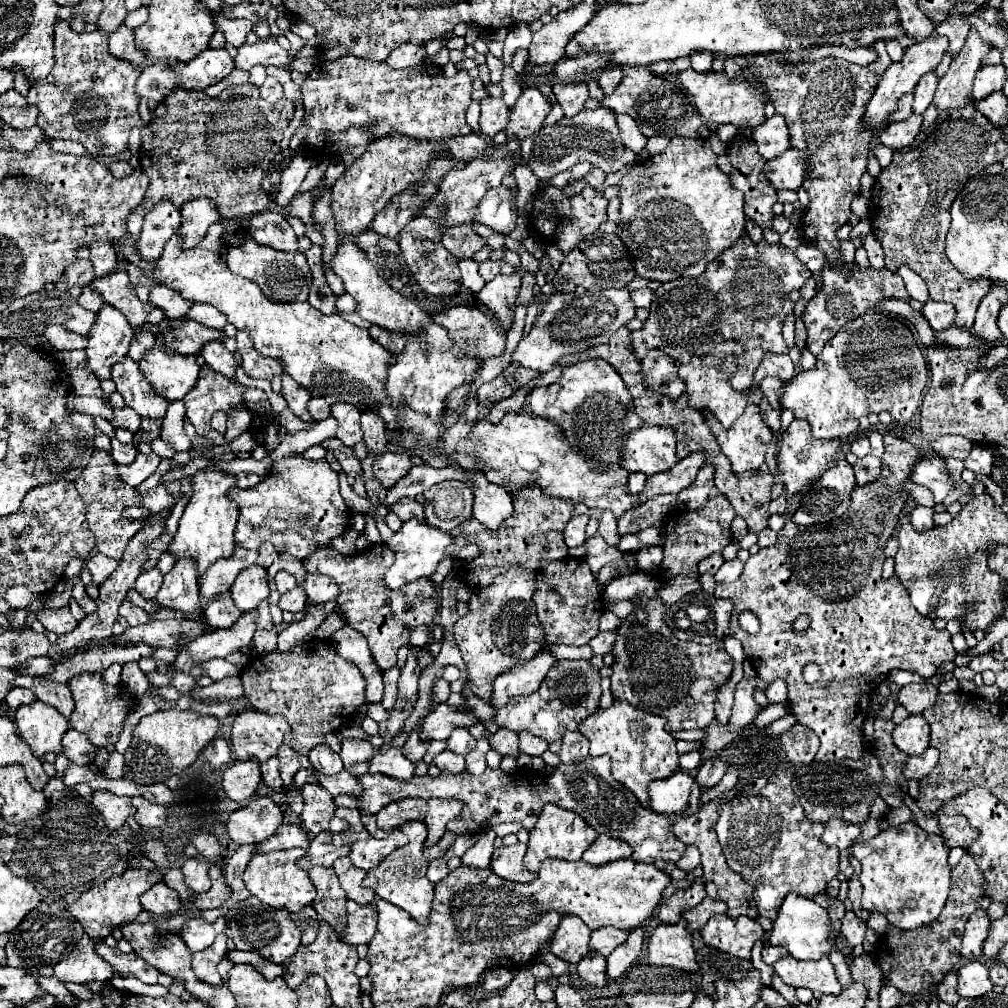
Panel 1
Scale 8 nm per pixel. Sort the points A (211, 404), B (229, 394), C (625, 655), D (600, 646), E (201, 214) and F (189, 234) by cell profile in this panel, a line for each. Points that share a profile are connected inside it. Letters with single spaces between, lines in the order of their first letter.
A B
C
D
E F

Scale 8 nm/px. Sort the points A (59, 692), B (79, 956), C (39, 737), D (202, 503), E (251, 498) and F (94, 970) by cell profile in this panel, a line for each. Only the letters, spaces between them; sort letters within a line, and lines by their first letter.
A
B F
C
D
E

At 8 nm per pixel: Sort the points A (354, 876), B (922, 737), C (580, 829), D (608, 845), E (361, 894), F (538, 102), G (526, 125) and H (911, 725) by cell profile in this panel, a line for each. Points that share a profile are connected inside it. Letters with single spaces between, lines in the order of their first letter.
A E
B H
C
D
F G

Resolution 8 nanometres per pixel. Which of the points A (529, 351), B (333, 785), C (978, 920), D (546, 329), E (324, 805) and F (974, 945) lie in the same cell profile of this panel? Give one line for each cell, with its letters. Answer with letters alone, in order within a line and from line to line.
A D
B
C F
E

